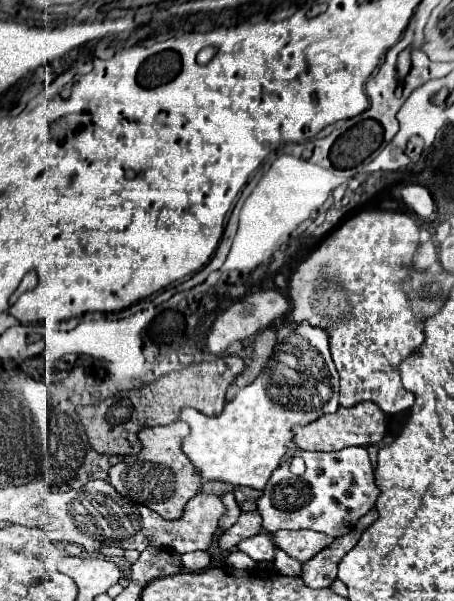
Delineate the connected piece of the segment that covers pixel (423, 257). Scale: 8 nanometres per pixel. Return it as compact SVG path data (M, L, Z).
M427 241L427 243L419 245L419 249L417 249L415 257L413 257L415 269L425 271L425 269L429 269L435 261L437 261L437 247L435 247L435 243L433 243L433 241Z

